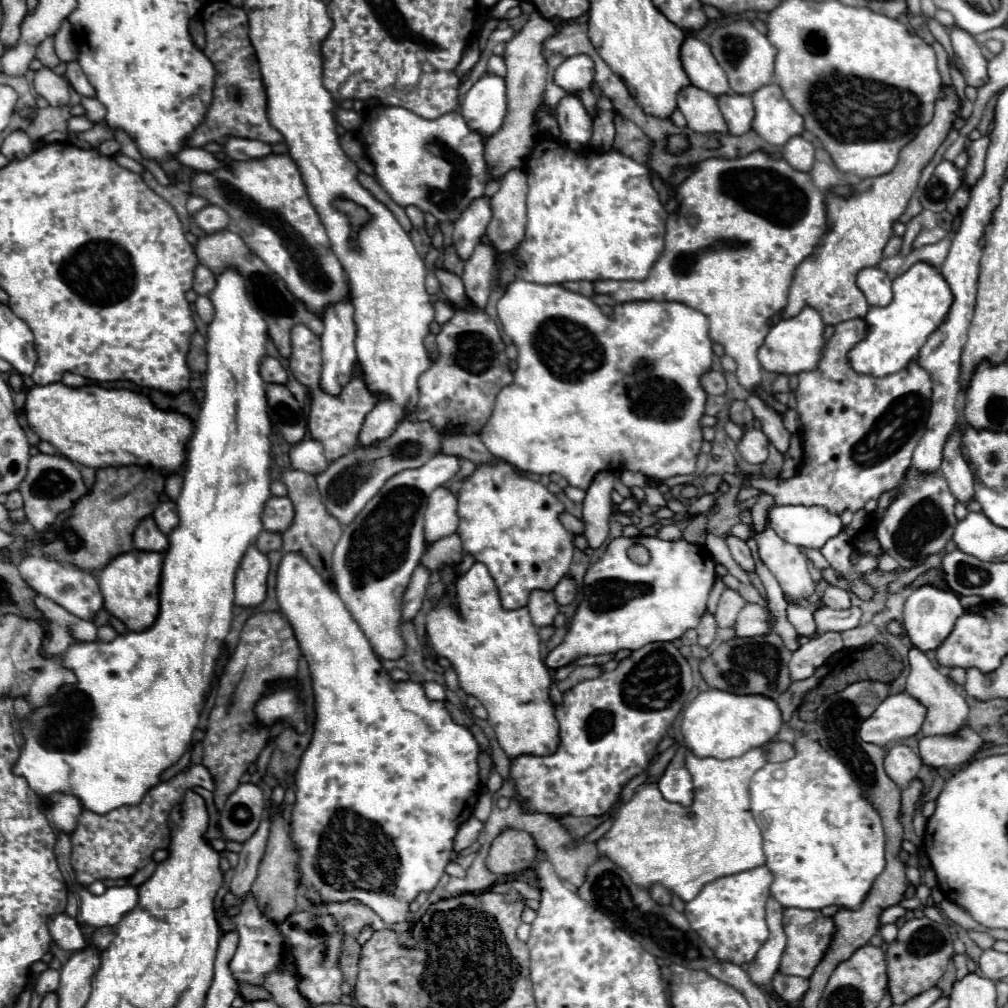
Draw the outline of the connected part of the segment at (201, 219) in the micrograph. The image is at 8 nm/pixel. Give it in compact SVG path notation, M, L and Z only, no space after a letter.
M208 204L206 208L202 208L200 212L194 214L194 220L196 224L206 232L206 234L214 234L214 232L220 232L228 226L230 218L226 214L226 210L222 210L220 206L214 206L214 204Z

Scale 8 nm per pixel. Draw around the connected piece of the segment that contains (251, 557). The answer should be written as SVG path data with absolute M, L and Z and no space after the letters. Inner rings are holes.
M252 544L236 572L234 588L236 588L236 598L234 604L242 608L254 608L262 604L266 596L266 576L270 570L270 562L266 554L258 552L258 548Z

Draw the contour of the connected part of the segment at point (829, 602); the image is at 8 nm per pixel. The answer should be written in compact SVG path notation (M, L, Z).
M828 586L824 596L822 596L824 606L828 608L850 608L850 594L842 588L836 586Z

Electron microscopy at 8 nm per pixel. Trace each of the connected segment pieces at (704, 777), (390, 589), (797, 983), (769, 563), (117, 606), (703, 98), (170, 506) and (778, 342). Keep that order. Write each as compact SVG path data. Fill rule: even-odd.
M752 748L738 758L718 760L718 758L698 758L690 750L686 754L686 768L694 780L694 804L690 808L682 808L680 804L666 802L656 784L638 786L634 798L616 814L616 820L608 834L598 840L598 852L612 858L618 866L622 866L634 880L634 884L642 888L650 888L654 882L660 882L670 892L678 894L684 902L692 900L704 884L738 874L744 870L752 870L766 862L762 852L762 834L754 816L750 812L750 796L748 784L758 768L766 764L766 758L760 748Z
M440 452L422 468L398 472L364 506L352 524L344 526L342 538L334 548L334 588L382 660L398 660L404 656L406 646L400 634L402 594L426 550L422 528L426 502L430 492L448 482L458 470L460 458Z
M776 972L772 978L772 988L786 1002L800 1002L800 998L808 990L808 980L800 978L800 976L784 976L784 974Z
M766 520L762 532L754 534L758 544L758 556L766 568L776 576L780 588L792 598L806 598L814 592L814 580L810 578L806 556L798 546L782 540Z
M130 550L122 556L116 556L106 564L106 568L98 574L100 592L104 596L104 608L120 618L128 630L142 632L154 624L158 616L158 584L162 570L162 552L138 552Z
M686 86L678 92L678 110L684 114L688 128L694 132L726 132L726 122L718 108L716 96L710 92Z
M168 500L168 502L162 502L162 504L160 504L160 506L154 510L152 518L156 520L158 528L160 528L164 534L170 534L170 532L172 532L172 530L178 526L176 504L174 504L172 500Z
M806 306L798 316L780 320L770 328L764 344L758 350L758 360L762 368L768 372L798 374L798 372L814 370L818 360L822 358L822 352L824 352L824 322L814 308Z

